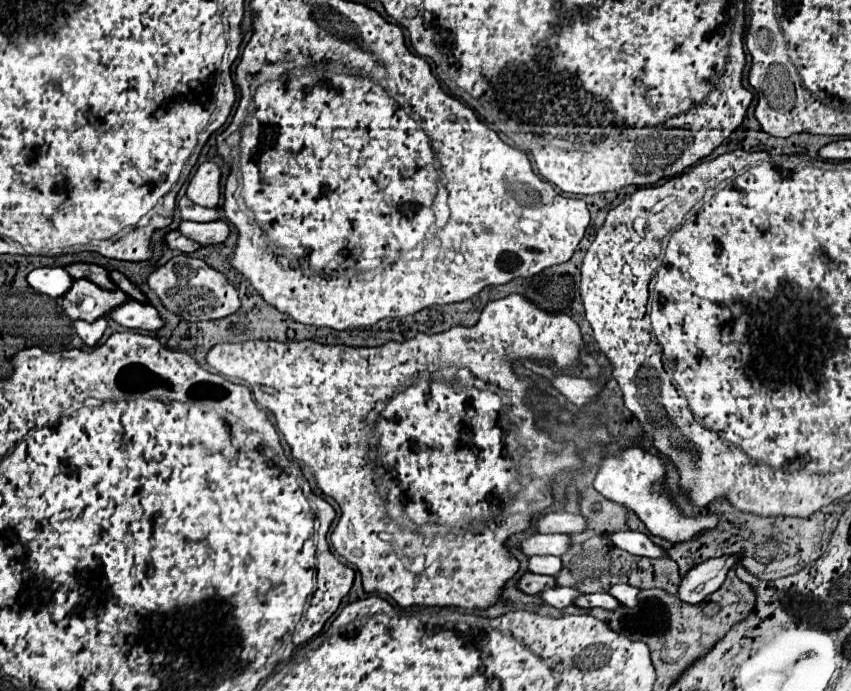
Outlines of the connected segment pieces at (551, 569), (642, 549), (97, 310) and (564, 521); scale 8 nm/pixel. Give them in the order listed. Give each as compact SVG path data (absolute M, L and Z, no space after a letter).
M544 555L544 557L530 557L530 567L532 573L540 573L540 575L558 575L562 569L562 559L560 557L552 557L552 555Z
M618 531L618 533L608 535L608 539L616 547L632 555L640 555L640 557L664 557L666 555L666 551L660 545L650 541L650 537L640 531Z
M74 279L68 293L56 299L56 303L64 309L70 319L94 321L104 317L112 307L118 307L128 299L120 289L102 289L88 279Z
M550 511L538 523L538 533L584 533L588 529L588 519L578 513Z

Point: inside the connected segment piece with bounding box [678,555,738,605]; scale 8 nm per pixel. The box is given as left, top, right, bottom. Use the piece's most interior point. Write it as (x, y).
(705, 578)

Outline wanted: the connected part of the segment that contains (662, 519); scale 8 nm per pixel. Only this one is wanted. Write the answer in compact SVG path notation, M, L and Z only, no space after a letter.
M634 443L622 455L618 455L618 457L610 455L610 457L606 457L602 461L600 470L596 479L594 479L594 487L596 487L596 491L600 491L610 501L622 503L628 509L632 509L644 521L644 525L648 527L648 531L652 535L660 535L660 537L664 537L664 539L668 539L672 543L688 541L694 535L698 535L698 533L702 533L706 529L712 529L716 525L716 521L718 521L716 515L704 515L704 517L688 519L688 517L680 515L678 507L674 507L670 503L670 495L662 485L664 471L666 471L666 467L656 455L650 455L650 453L642 451L640 445Z

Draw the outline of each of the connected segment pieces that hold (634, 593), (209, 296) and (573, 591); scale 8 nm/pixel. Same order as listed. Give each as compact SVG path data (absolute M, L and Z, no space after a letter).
M616 585L612 587L612 591L608 591L612 597L616 597L624 607L636 607L638 603L638 593L640 589L638 587L630 587L630 585Z
M190 255L172 257L166 265L154 269L148 275L148 287L156 291L156 295L160 297L162 305L168 311L188 321L222 319L226 315L232 315L240 307L238 291L228 283L228 279L220 271L208 267L202 259L196 259Z
M554 587L552 591L540 593L540 597L542 597L548 605L558 607L558 609L570 607L580 595L582 595L582 591L578 591L576 587Z

